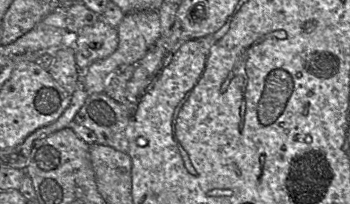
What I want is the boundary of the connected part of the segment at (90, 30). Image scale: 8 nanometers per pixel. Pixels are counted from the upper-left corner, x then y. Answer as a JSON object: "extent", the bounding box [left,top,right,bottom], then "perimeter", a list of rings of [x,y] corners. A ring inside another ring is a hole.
{"extent":[73,18,118,71],"perimeter":[[[100,18],[91,26],[83,27],[73,36],[76,66],[80,71],[93,62],[110,56],[117,48],[118,32]]]}

